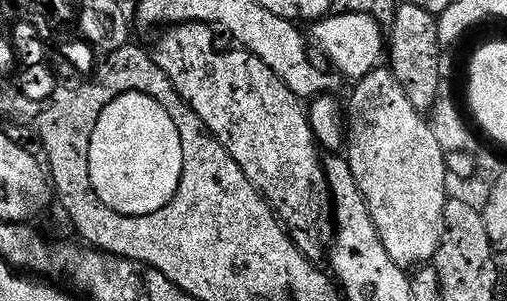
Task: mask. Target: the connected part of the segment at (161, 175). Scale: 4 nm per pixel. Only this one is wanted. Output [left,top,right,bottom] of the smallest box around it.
[88,91,183,216]

